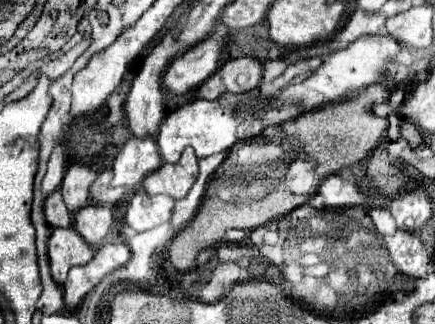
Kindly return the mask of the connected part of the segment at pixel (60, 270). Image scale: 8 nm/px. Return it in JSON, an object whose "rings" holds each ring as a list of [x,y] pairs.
{"rings":[[[73,226],[53,230],[49,238],[49,260],[51,276],[55,282],[63,284],[71,266],[87,264],[93,256],[95,256],[93,246],[89,246]]]}

